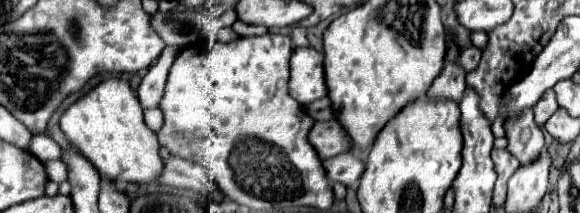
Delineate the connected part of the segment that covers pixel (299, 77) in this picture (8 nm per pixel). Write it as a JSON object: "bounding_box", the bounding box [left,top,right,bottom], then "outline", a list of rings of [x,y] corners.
{"bounding_box":[290,47,326,103],"outline":[[[312,47],[294,49],[290,59],[290,95],[298,103],[312,103],[326,97],[324,53]]]}

